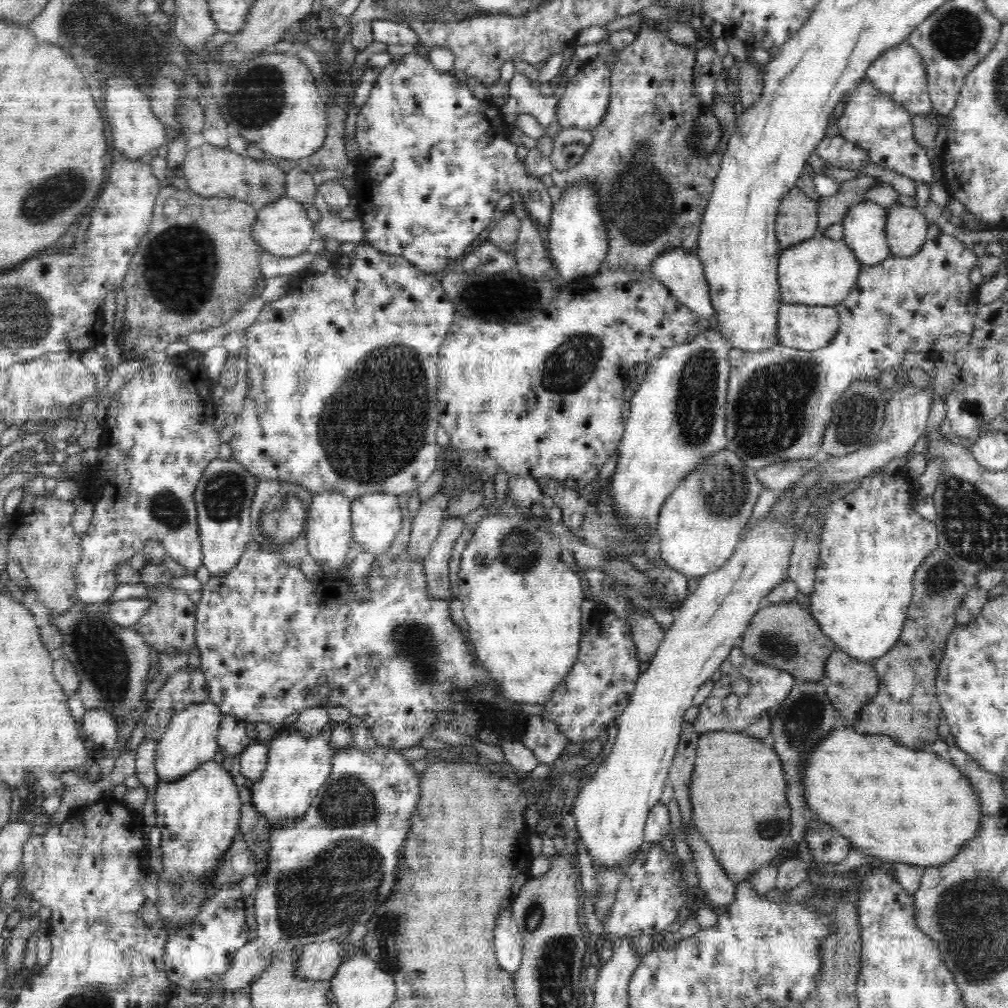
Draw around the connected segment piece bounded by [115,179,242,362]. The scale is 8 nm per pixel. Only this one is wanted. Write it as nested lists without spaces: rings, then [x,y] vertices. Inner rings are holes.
[[[165,179],[160,185],[152,224],[136,248],[122,283],[127,299],[125,331],[116,334],[115,344],[128,362],[148,350],[165,351],[170,343],[184,341],[190,332],[214,328],[212,306],[204,306],[214,296],[214,220],[224,220],[228,210],[232,214],[232,204],[242,204],[236,199],[199,196],[185,179]]]

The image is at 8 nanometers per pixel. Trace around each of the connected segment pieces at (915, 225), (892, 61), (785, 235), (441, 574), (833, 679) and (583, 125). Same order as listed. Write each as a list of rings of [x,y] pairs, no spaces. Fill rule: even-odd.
[[[895,203],[888,207],[886,238],[893,256],[910,257],[921,251],[929,226],[926,216],[917,206]]]
[[[908,42],[886,49],[865,72],[867,80],[886,93],[894,102],[900,103],[909,113],[930,114],[933,106],[927,89],[927,74],[920,53]]]
[[[795,186],[780,202],[775,223],[779,245],[786,249],[817,237],[818,206]]]
[[[450,516],[443,520],[443,526],[432,542],[430,552],[423,560],[423,573],[427,581],[427,595],[430,598],[448,599],[450,591],[450,556],[456,538],[462,534],[464,523],[460,516]]]
[[[836,650],[829,658],[825,667],[825,682],[828,685],[828,699],[835,712],[836,722],[834,727],[849,726],[858,716],[856,712],[863,708],[876,697],[879,690],[879,678],[874,666],[868,661],[857,661],[841,650]]]
[[[604,59],[585,62],[578,74],[568,79],[567,87],[556,106],[556,121],[561,127],[596,130],[596,126],[600,125],[608,113],[613,65]]]

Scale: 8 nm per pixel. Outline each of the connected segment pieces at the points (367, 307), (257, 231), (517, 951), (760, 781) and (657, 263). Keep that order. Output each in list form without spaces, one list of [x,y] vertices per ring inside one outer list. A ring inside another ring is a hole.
[[[368,242],[355,244],[343,252],[337,254],[336,258],[331,261],[330,266],[325,273],[317,273],[313,271],[307,271],[300,275],[298,279],[292,281],[290,287],[285,294],[282,294],[278,300],[274,300],[268,304],[265,304],[257,316],[257,319],[245,329],[245,348],[243,355],[246,359],[248,374],[248,392],[246,392],[246,398],[244,398],[244,406],[242,406],[242,414],[236,418],[232,431],[234,436],[229,441],[233,455],[231,458],[240,462],[248,472],[252,473],[258,479],[266,479],[273,481],[284,481],[298,483],[308,489],[312,494],[315,493],[340,493],[350,501],[356,500],[356,498],[364,494],[372,493],[388,493],[393,495],[400,495],[404,493],[410,493],[416,491],[419,486],[422,486],[436,470],[436,460],[438,460],[438,443],[436,443],[436,435],[439,427],[439,400],[437,397],[438,392],[438,358],[440,358],[440,346],[444,344],[444,336],[448,334],[450,326],[452,326],[452,316],[454,316],[454,306],[450,300],[446,300],[446,293],[444,288],[440,285],[440,281],[436,279],[434,274],[425,273],[413,265],[407,258],[402,256],[396,256],[388,253],[380,252],[376,250]]]
[[[286,196],[277,201],[264,205],[257,214],[256,223],[252,228],[252,237],[256,239],[258,247],[274,256],[298,256],[308,250],[312,240],[317,238],[314,234],[315,223],[308,218],[303,203]]]
[[[509,907],[496,918],[494,944],[498,964],[513,977],[520,968],[523,940],[519,929],[515,926],[512,909]]]
[[[714,731],[697,736],[695,766],[690,783],[693,824],[734,883],[751,879],[761,866],[774,860],[792,830],[790,805],[786,799],[787,782],[782,768],[770,742],[751,737],[744,731]]]
[[[666,249],[663,250],[654,261],[651,262],[651,267],[647,270],[652,278],[662,283],[668,288],[672,296],[676,297],[680,304],[687,306],[697,316],[712,320],[714,309],[712,299],[710,299],[710,287],[708,287],[707,278],[704,274],[703,263],[694,253],[688,253],[682,249]]]

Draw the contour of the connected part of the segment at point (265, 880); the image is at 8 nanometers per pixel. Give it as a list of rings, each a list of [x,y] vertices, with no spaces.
[[[339,743],[339,749],[333,759],[333,770],[328,778],[326,784],[319,790],[316,798],[312,801],[310,808],[302,815],[302,818],[292,819],[286,821],[281,825],[274,825],[269,830],[269,837],[267,840],[267,859],[265,860],[265,871],[259,874],[257,878],[257,889],[254,892],[255,898],[255,918],[257,922],[257,935],[254,940],[248,941],[248,944],[240,947],[231,962],[230,968],[220,978],[220,982],[216,986],[212,986],[208,990],[208,994],[214,991],[225,990],[228,992],[243,991],[247,992],[260,974],[264,970],[268,970],[272,958],[276,952],[282,950],[290,950],[290,948],[299,948],[308,944],[316,942],[326,942],[328,940],[341,940],[345,938],[356,924],[366,924],[372,914],[374,908],[378,908],[380,904],[384,904],[386,897],[392,892],[396,879],[395,874],[401,865],[401,854],[404,848],[404,843],[407,841],[408,831],[410,830],[409,818],[414,815],[416,805],[420,796],[420,775],[414,771],[410,762],[405,760],[399,751],[386,747],[385,745],[378,745],[372,750],[360,750],[355,746],[345,743]]]

